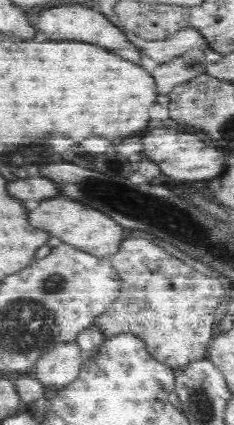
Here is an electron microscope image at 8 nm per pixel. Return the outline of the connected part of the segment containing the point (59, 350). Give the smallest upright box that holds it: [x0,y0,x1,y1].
[32,340,85,388]

